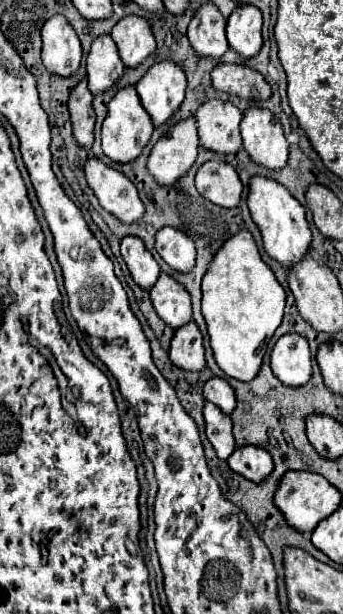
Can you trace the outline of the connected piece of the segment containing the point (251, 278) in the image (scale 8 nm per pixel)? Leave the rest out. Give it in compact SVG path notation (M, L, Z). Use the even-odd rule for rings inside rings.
M241 229L221 245L221 251L217 251L213 263L209 263L209 271L205 271L201 289L201 313L207 321L217 365L227 377L237 381L253 379L261 367L267 339L271 339L275 329L281 325L285 291L261 259L255 239L247 229Z

